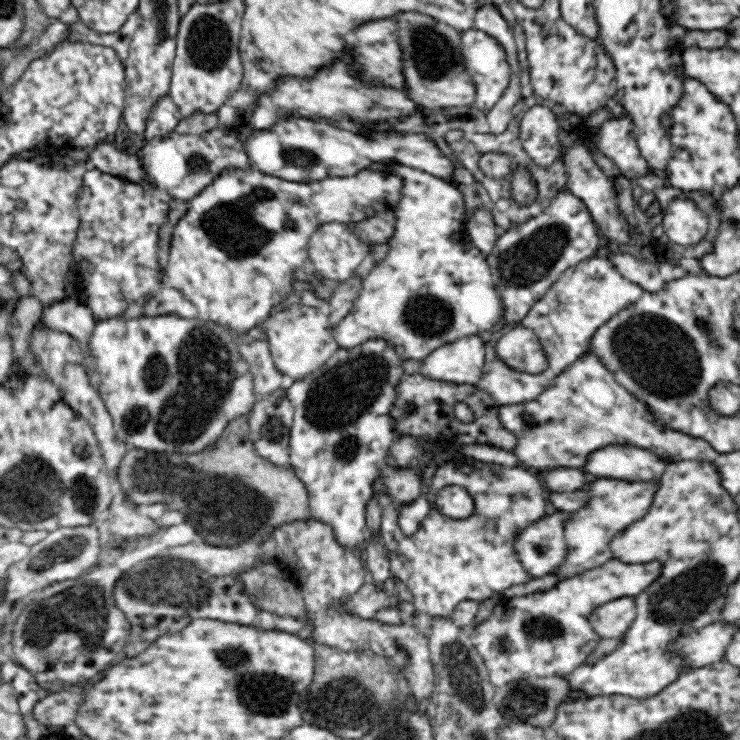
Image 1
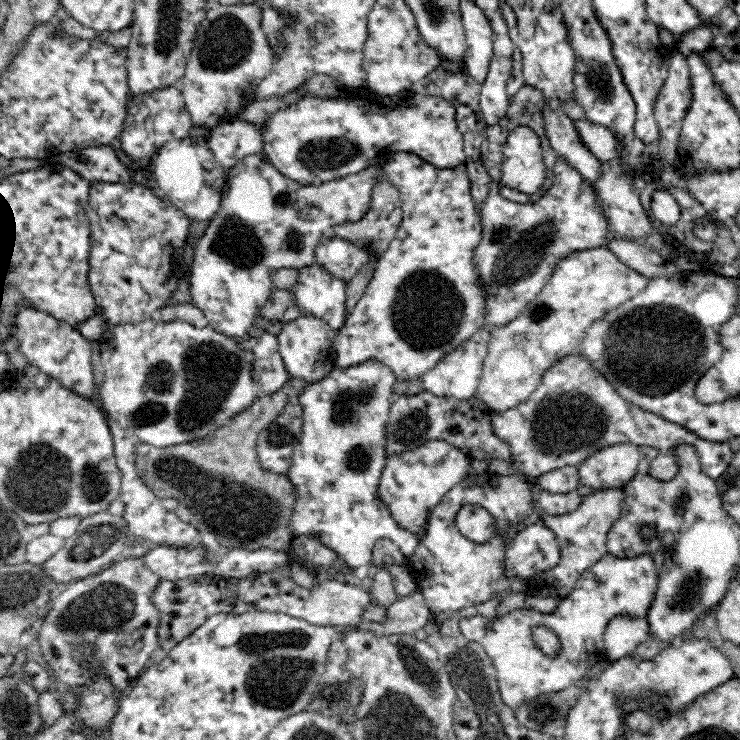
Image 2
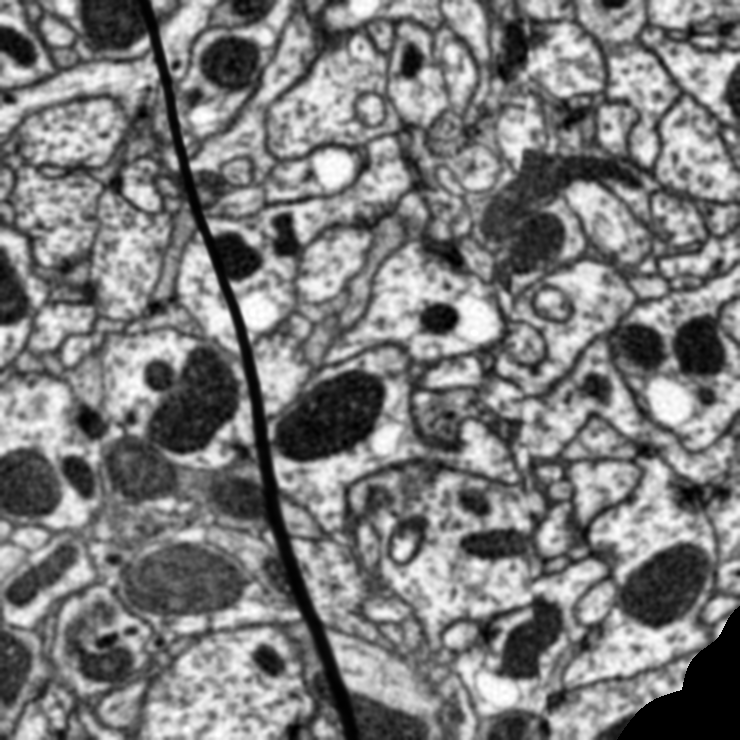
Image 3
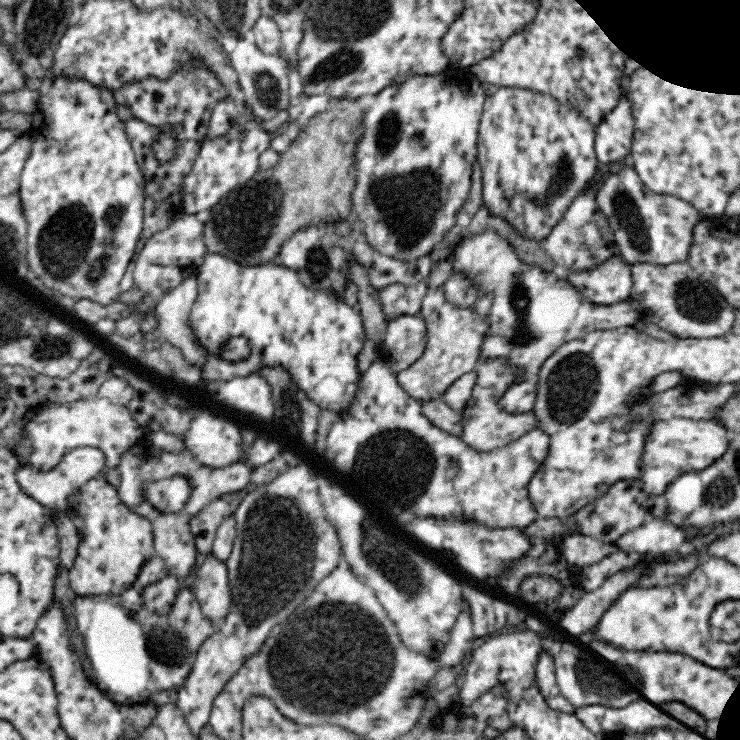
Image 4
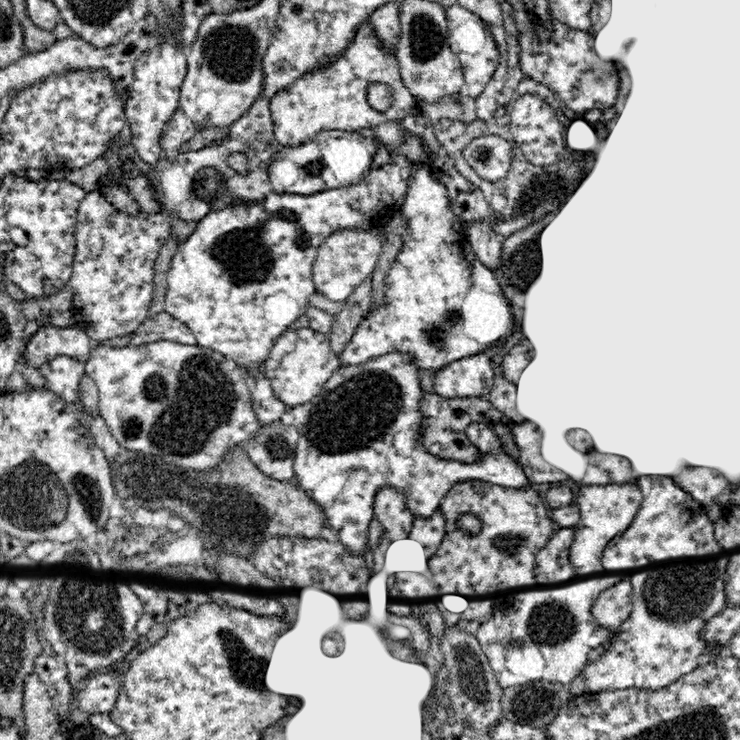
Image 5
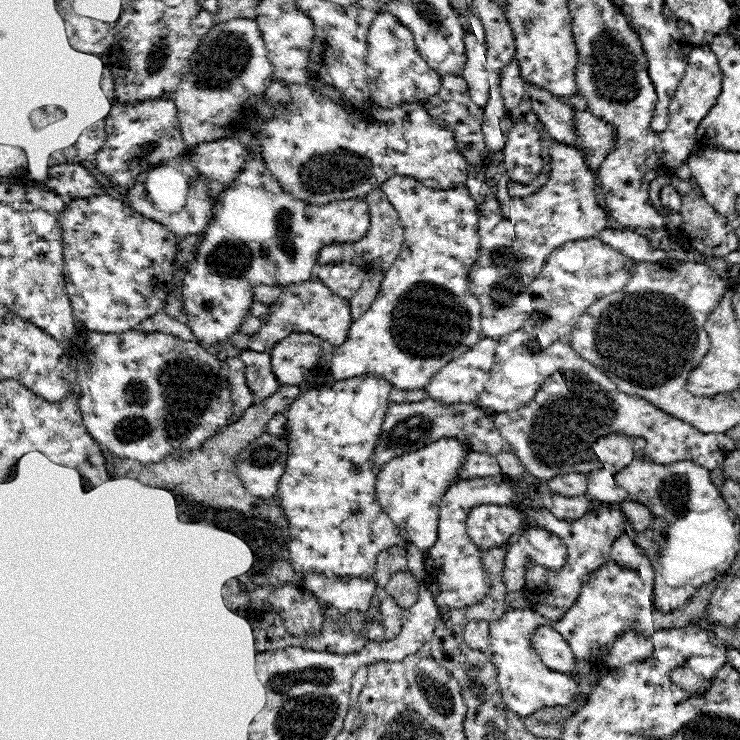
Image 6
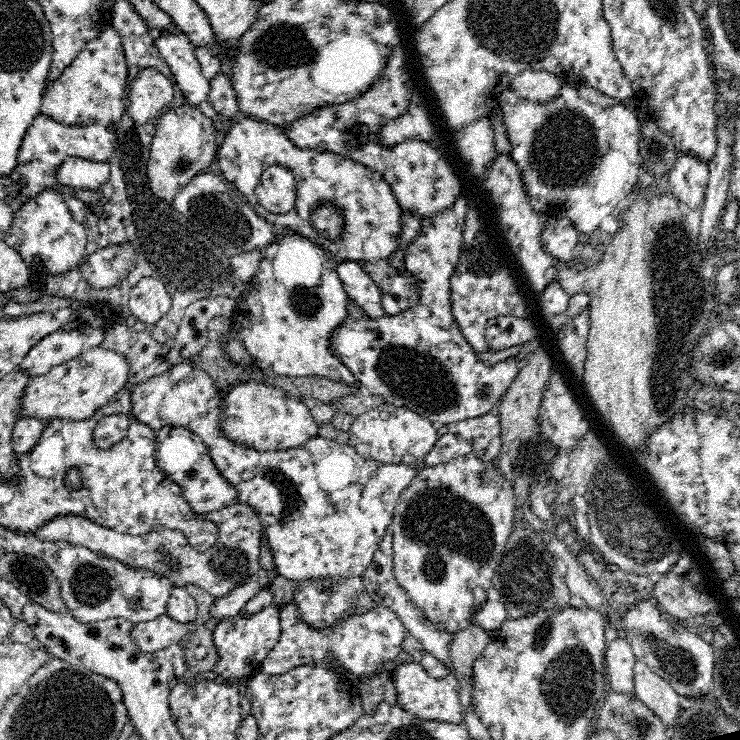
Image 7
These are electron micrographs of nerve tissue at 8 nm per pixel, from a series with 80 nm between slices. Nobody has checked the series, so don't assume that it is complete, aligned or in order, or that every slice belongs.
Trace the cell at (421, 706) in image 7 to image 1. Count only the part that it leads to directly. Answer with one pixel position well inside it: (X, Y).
(79, 321)

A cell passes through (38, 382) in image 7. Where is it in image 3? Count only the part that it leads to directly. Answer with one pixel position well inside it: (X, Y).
(417, 87)

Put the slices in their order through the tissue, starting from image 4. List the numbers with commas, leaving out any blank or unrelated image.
4, 6, 2, 1, 5, 3, 7

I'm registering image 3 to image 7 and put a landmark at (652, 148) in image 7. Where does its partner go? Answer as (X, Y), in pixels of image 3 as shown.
(505, 733)

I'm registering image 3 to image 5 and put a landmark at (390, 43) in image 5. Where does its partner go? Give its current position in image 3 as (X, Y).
(382, 57)

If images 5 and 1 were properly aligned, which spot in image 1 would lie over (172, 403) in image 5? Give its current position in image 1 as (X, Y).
(175, 389)

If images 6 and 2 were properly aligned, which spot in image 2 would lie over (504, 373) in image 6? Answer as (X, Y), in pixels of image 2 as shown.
(500, 368)

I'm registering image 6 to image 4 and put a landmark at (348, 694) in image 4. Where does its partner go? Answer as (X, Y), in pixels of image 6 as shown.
(676, 317)

